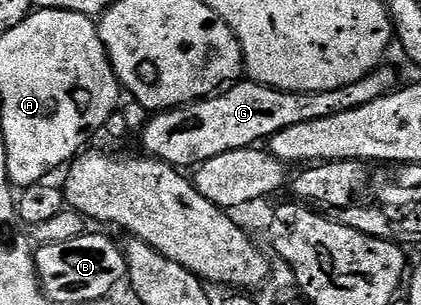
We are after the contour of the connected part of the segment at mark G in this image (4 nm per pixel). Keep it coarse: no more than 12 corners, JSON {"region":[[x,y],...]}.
{"region":[[387,65],[333,91],[236,81],[153,114],[143,150],[177,169],[397,90]]}

